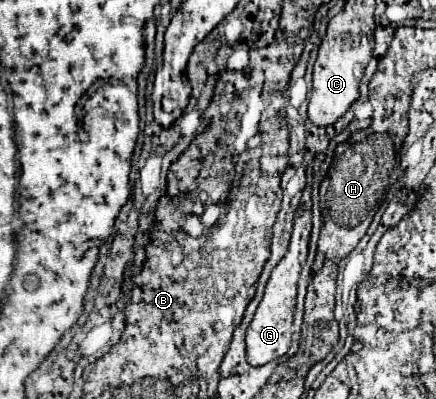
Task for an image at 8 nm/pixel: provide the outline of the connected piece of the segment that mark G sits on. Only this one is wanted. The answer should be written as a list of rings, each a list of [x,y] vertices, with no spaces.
[[[294,217],[294,231],[292,231],[288,253],[284,255],[284,259],[272,271],[270,281],[266,285],[264,299],[260,301],[260,305],[254,313],[254,319],[246,329],[246,359],[254,367],[282,357],[290,347],[294,305],[296,305],[296,295],[298,295],[296,289],[298,289],[298,281],[300,281],[302,261],[306,261],[306,255],[308,255],[310,231],[312,231],[312,219],[310,217]]]

